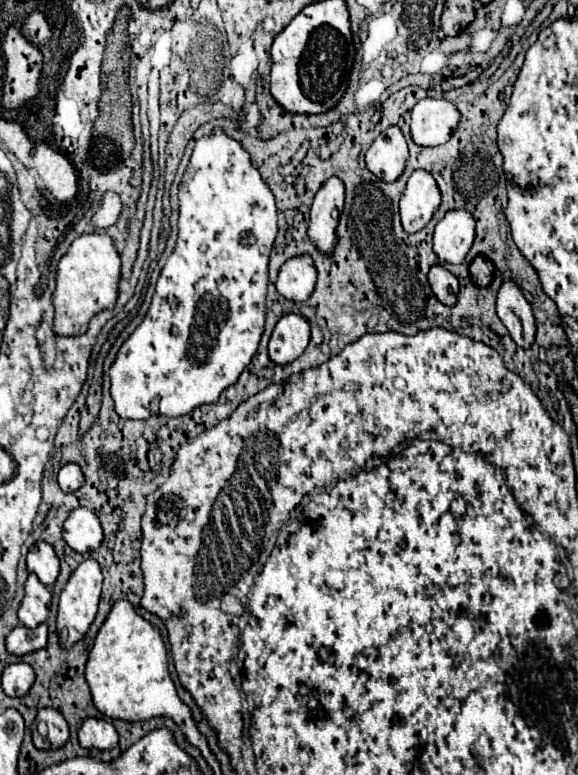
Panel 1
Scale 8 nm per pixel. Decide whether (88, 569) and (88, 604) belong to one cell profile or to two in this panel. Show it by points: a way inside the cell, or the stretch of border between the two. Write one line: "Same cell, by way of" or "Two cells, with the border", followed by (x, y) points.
Same cell, by way of (88, 587)

